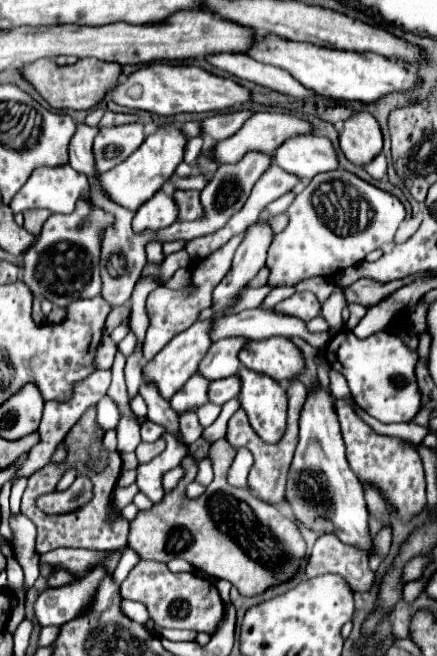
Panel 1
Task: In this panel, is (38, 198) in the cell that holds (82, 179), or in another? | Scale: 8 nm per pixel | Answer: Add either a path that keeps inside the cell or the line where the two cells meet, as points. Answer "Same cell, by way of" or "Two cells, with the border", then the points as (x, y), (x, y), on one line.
Same cell, by way of (60, 192)

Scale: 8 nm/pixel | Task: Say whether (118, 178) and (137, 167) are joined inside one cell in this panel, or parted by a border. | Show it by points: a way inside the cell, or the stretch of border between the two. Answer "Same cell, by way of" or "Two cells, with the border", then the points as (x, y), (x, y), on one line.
Same cell, by way of (126, 169)

